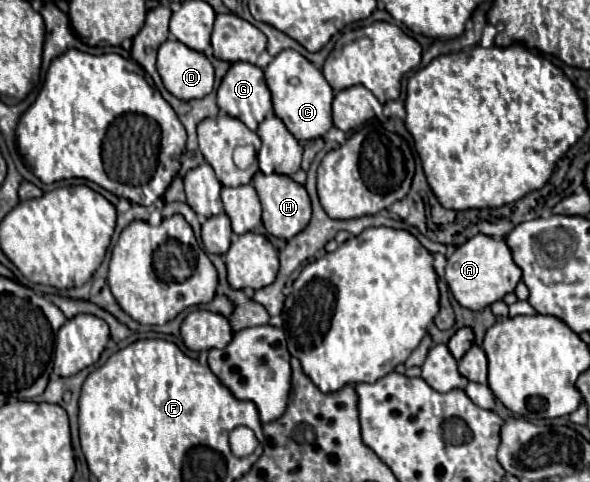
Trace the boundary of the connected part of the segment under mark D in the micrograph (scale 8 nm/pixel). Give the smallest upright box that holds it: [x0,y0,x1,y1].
[157,38,213,100]

